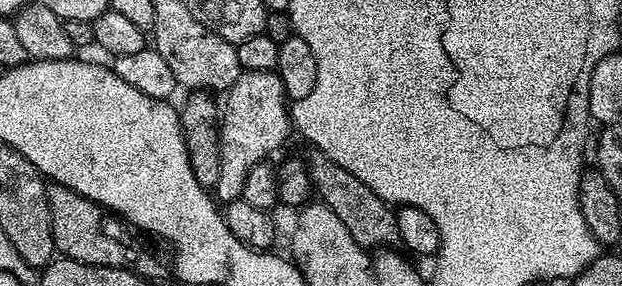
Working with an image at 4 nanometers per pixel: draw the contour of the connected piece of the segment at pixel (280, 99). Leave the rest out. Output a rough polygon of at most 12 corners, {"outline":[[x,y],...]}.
{"outline":[[243,71],[219,124],[222,205],[292,133],[277,72]]}

